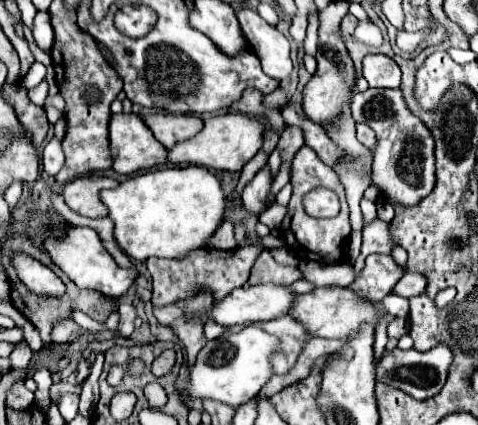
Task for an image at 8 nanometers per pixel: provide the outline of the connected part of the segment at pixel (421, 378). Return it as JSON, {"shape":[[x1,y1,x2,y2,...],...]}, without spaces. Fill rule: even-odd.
{"shape":[[438,344,434,350,428,350,428,352,416,352,414,348,410,350,394,348,392,352,384,352,382,360,376,364,376,380,396,386,404,392,410,392,414,398,426,400,436,396,442,390,448,376,450,362,452,362,452,354,446,344]]}

